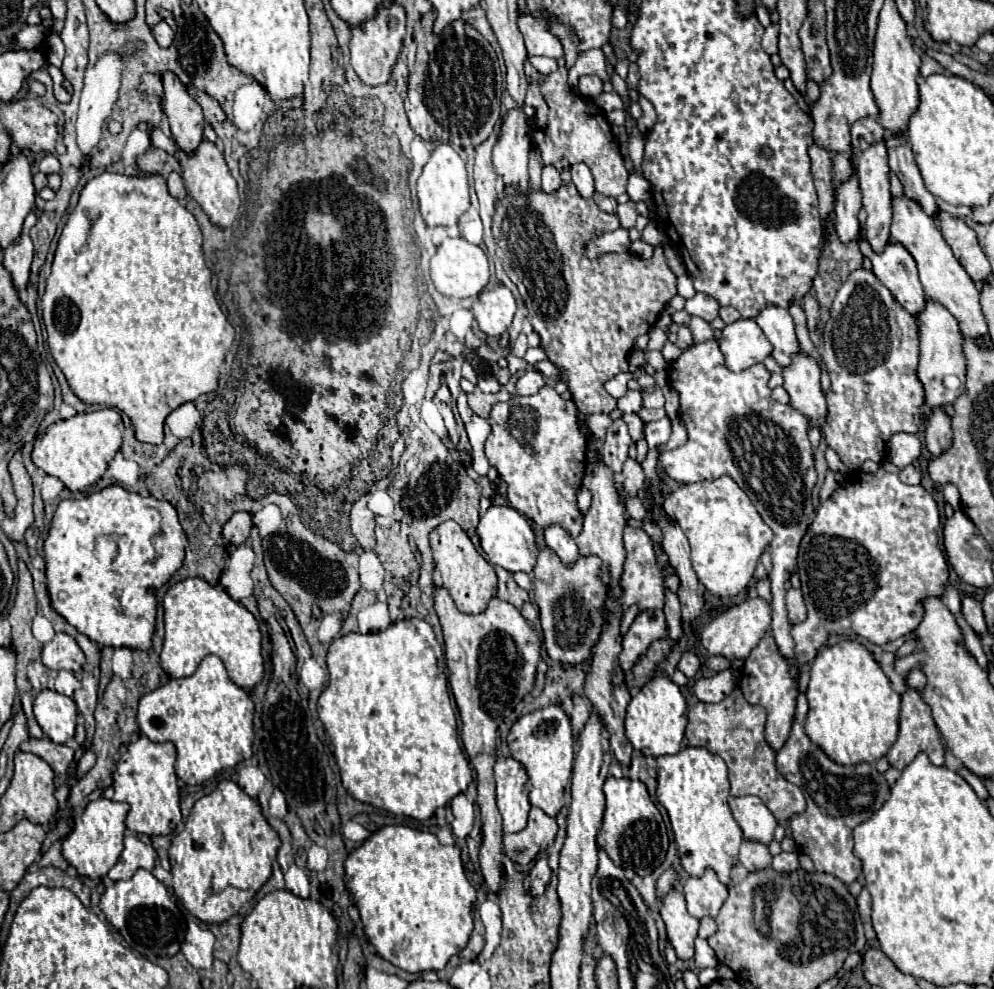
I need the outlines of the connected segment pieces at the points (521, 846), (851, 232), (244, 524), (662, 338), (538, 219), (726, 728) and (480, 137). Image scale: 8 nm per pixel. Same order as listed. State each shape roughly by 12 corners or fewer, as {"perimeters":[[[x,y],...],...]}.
{"perimeters":[[[532,808],[528,826],[504,834],[504,854],[530,864],[554,844],[556,818]],[[856,176],[840,184],[836,234],[842,244],[858,238],[862,208]],[[236,512],[224,524],[226,542],[238,546],[252,530],[252,514]],[[660,326],[648,332],[648,350],[660,350],[668,336]],[[506,186],[496,256],[582,418],[676,296],[662,254],[582,246],[618,226]],[[740,688],[688,712],[690,746],[718,754],[732,796],[756,794],[778,822],[804,812],[776,770],[766,710]],[[470,24],[414,34],[412,130],[476,148],[500,120],[496,52]]]}

